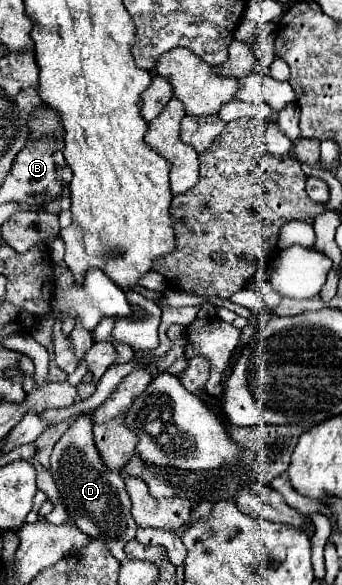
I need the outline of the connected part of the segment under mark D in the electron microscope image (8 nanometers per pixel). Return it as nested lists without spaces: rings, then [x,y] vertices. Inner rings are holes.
[[[88,413],[78,415],[78,419],[54,445],[54,451],[50,455],[50,473],[60,489],[62,499],[66,501],[70,521],[76,523],[92,539],[110,541],[106,545],[122,565],[122,561],[128,559],[124,547],[134,539],[138,526],[130,513],[130,497],[124,489],[122,475],[108,471],[100,459],[92,437],[92,419]]]

